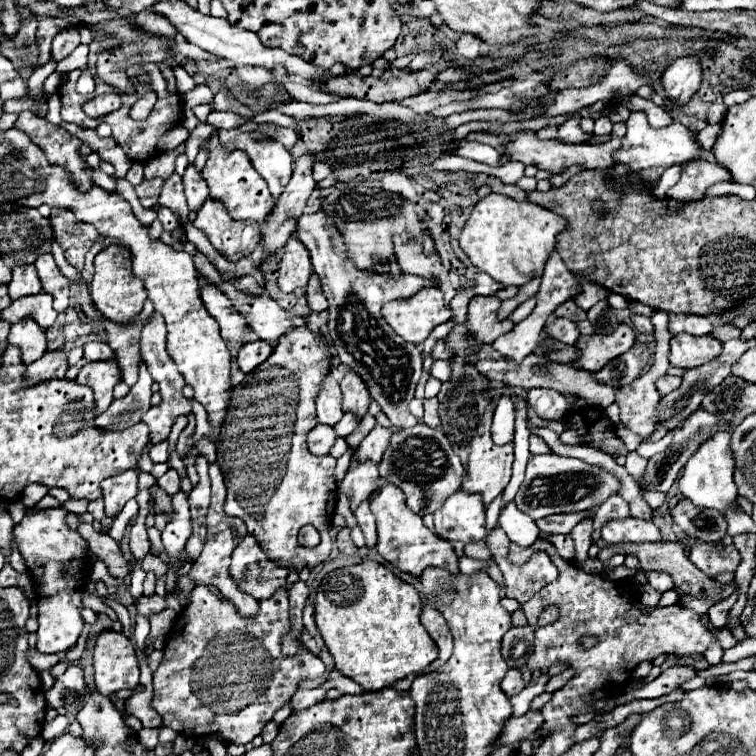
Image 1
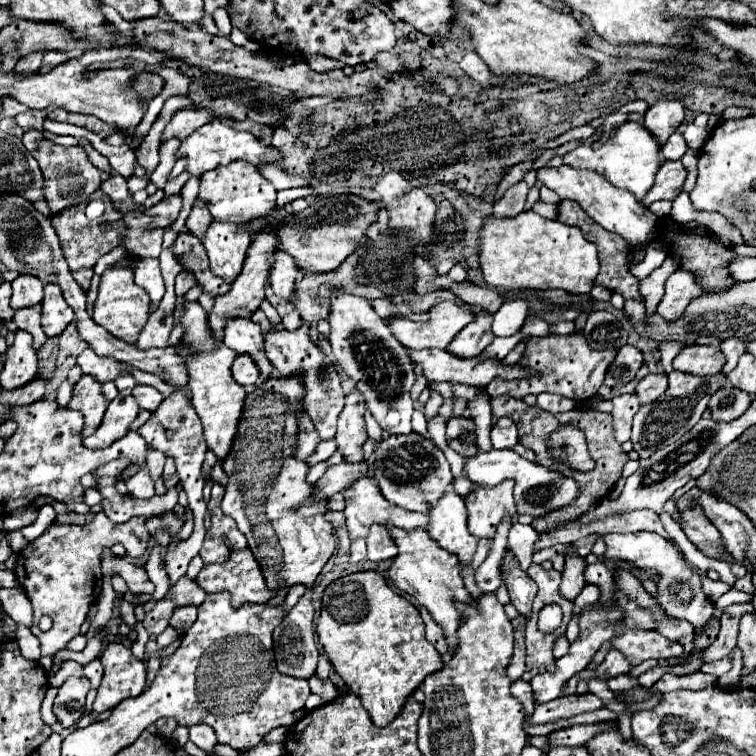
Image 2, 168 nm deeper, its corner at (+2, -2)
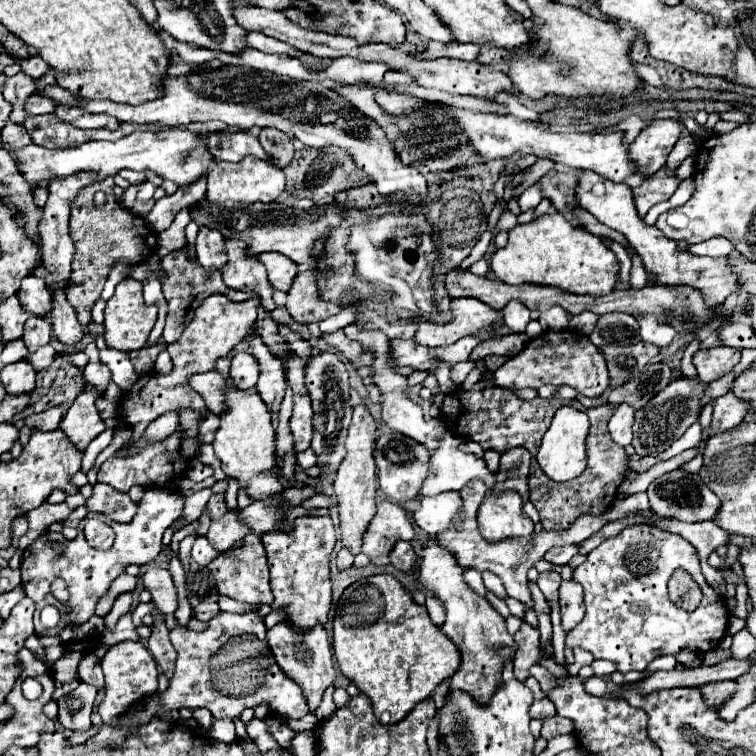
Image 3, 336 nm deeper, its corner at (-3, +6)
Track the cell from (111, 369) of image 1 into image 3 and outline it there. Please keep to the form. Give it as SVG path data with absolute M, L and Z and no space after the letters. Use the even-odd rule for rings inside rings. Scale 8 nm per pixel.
M86 385L80 395L74 399L74 403L70 405L66 417L62 419L60 427L66 431L66 435L70 437L70 441L78 447L78 449L86 449L88 443L106 429L104 419L100 417L100 411L96 407L96 401L102 397L100 391L96 391L96 387Z

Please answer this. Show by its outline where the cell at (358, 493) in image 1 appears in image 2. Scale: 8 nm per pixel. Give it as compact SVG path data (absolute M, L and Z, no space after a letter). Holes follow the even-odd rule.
M361 477L359 481L355 481L351 487L347 487L343 491L347 507L345 507L345 519L347 519L347 529L349 529L349 537L351 541L355 539L365 539L369 533L369 527L373 523L379 525L391 525L391 527L399 527L405 531L413 531L417 527L425 529L427 527L427 515L423 513L413 513L413 511L405 511L401 507L395 507L391 503L387 503L387 499L383 499L383 495L379 495L379 487L375 487L375 481L369 477Z

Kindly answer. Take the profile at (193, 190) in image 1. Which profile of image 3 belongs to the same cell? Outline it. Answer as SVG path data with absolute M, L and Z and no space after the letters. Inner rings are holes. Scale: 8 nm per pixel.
M200 227L196 237L196 257L206 269L222 269L226 263L224 255L224 237L220 231L210 227Z

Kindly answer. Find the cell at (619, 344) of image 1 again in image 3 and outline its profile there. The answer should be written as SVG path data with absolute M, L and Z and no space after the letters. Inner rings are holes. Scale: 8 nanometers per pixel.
M570 329L546 331L540 337L530 339L528 345L518 355L514 355L500 369L496 369L494 379L496 379L498 387L506 387L512 391L526 389L526 387L538 389L544 383L552 383L556 387L570 385L586 397L602 395L610 383L604 355L598 351L598 347L586 335L574 333Z

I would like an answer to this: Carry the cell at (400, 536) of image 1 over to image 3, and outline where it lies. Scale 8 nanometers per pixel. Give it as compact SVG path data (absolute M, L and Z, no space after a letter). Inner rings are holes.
M432 537L424 543L416 571L414 571L416 583L424 591L432 593L432 597L440 599L440 603L444 605L446 621L442 625L442 631L452 639L452 643L458 647L458 651L462 655L460 671L456 671L456 675L452 675L450 687L468 691L480 703L486 703L490 699L490 695L496 691L496 687L502 683L500 671L504 667L504 661L494 653L492 647L504 643L504 645L510 645L512 649L516 649L516 643L514 643L514 637L506 631L504 617L500 617L498 611L482 595L478 595L472 587L468 587L468 583L464 581L462 575L464 575L464 567L460 567L456 563L456 557L446 547L440 547L436 537Z

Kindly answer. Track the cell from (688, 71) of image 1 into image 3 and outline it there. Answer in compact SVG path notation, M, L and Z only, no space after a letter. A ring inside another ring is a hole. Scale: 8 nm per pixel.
M654 119L638 133L636 141L630 145L630 157L638 163L642 175L650 177L666 165L666 157L678 141L680 131L682 123L676 119Z

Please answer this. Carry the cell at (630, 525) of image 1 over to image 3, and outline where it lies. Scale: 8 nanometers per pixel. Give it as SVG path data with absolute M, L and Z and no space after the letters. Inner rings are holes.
M628 525L622 529L616 537L606 539L602 545L598 545L594 551L588 553L586 561L574 569L574 579L584 587L584 605L586 605L586 615L584 619L568 633L566 637L566 647L570 649L586 649L594 655L594 659L608 659L618 665L618 671L628 673L628 671L644 671L646 665L656 659L658 655L674 655L680 649L688 647L694 651L710 651L718 645L718 641L726 633L728 625L728 609L724 599L706 583L700 563L698 563L698 553L696 549L682 539L680 535L668 533L656 525ZM676 567L686 569L694 581L700 585L704 599L700 607L692 613L678 609L670 599L668 599L668 579Z

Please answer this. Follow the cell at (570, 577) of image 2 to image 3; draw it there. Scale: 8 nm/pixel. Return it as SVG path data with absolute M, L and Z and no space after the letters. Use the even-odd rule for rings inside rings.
M574 579L560 583L560 607L562 607L562 627L570 631L578 625L584 617L584 603L582 603L582 587Z

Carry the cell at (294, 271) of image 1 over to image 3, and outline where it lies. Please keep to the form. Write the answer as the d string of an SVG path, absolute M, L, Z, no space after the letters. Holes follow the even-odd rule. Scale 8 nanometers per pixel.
M264 253L264 255L260 255L260 261L268 269L268 281L280 291L290 291L294 277L298 273L296 271L298 265L292 263L292 259L284 257L284 255L276 255L276 253Z

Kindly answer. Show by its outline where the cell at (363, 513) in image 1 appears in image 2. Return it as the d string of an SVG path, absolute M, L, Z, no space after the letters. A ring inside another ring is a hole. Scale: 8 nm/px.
M371 525L371 531L367 535L367 549L369 561L387 561L397 555L397 545L383 525Z

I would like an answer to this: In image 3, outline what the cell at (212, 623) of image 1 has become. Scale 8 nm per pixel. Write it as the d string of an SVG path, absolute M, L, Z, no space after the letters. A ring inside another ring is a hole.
M258 611L248 613L216 613L208 621L208 627L200 633L188 631L184 627L176 627L170 631L170 641L178 653L174 675L166 687L166 691L156 691L140 699L140 703L132 705L124 715L118 717L116 725L102 723L98 733L92 735L84 747L120 747L126 735L136 733L140 727L148 725L148 721L160 709L208 709L214 719L230 717L232 721L240 717L244 709L256 709L258 705L268 705L280 717L300 719L308 713L308 703L304 699L304 691L298 683L280 671L266 645L268 627Z

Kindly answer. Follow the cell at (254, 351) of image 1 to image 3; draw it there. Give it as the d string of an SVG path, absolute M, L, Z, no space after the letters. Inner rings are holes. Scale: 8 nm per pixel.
M250 353L234 355L232 367L230 367L230 377L236 387L240 387L244 391L252 389L258 383L258 373L260 373L260 365L256 363L256 359Z

